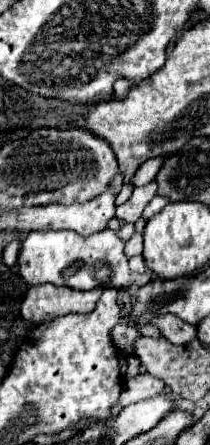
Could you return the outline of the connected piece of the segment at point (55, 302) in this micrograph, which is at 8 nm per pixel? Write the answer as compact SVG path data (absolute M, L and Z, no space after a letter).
M34 285L26 291L26 297L20 305L20 315L24 321L42 323L46 319L56 319L68 313L90 313L96 307L102 289L76 291L70 287L56 285Z

